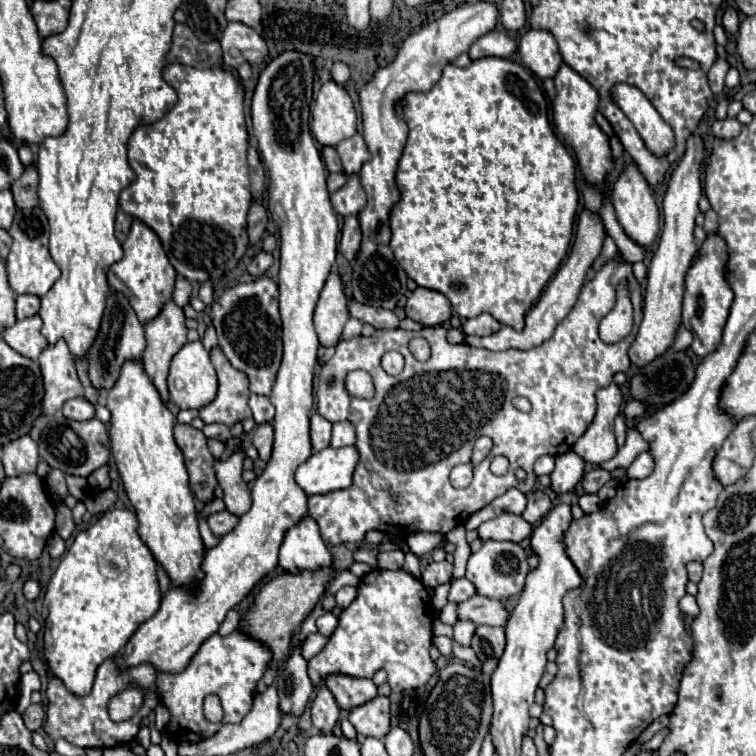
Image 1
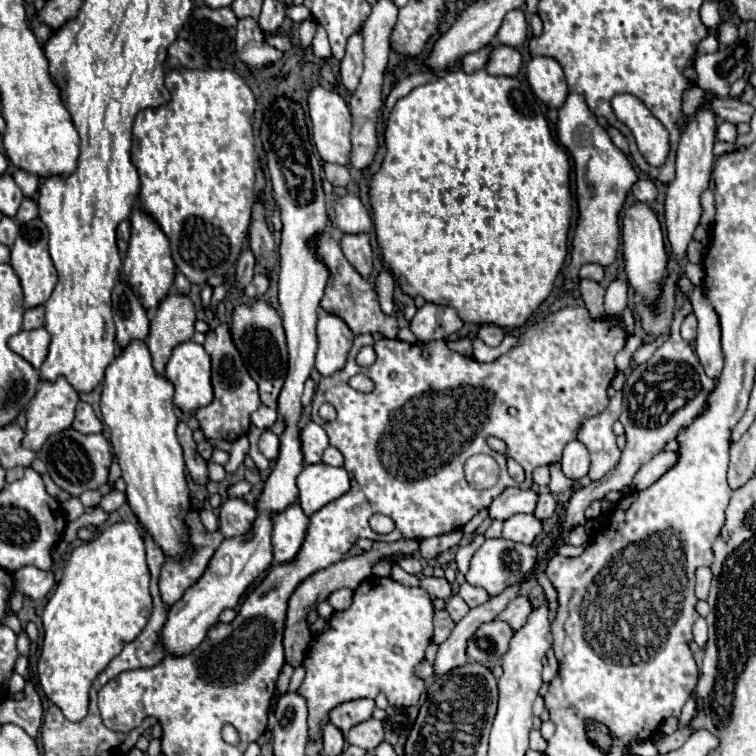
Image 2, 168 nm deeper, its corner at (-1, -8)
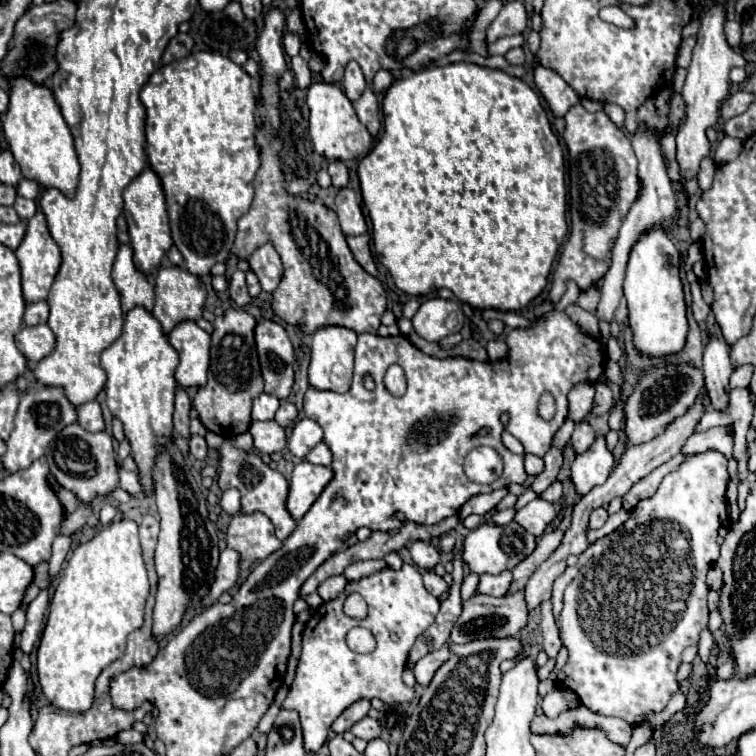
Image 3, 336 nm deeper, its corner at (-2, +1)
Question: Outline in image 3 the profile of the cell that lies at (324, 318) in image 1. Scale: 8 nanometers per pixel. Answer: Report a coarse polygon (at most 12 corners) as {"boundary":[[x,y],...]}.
{"boundary":[[322,327],[310,339],[308,383],[346,393],[356,333]]}

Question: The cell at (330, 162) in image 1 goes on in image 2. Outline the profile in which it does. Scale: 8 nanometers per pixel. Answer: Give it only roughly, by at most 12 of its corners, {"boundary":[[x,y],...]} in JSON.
{"boundary":[[325,164],[325,178],[333,186],[347,186],[349,172],[341,164]]}

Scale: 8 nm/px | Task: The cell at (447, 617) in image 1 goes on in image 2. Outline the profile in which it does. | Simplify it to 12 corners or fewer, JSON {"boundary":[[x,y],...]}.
{"boundary":[[455,594],[447,600],[445,610],[459,622],[469,606]]}

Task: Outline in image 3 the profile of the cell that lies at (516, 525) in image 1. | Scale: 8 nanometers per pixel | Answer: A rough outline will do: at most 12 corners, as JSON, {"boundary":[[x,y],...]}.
{"boundary":[[542,497],[516,513],[514,521],[540,537],[556,517]]}

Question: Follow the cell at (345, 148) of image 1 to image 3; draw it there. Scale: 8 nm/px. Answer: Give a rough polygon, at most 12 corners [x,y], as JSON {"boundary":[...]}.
{"boundary":[[372,87],[354,101],[360,123],[368,133],[380,131],[378,99]]}

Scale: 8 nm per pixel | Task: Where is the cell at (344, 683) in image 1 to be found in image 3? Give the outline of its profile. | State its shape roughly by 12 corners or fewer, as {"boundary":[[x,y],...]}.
{"boundary":[[368,699],[352,703],[334,723],[334,733],[344,733],[370,709]]}

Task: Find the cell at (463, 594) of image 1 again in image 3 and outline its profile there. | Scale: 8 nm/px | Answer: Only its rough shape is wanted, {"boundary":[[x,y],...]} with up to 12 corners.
{"boundary":[[512,571],[480,575],[478,593],[502,597]]}

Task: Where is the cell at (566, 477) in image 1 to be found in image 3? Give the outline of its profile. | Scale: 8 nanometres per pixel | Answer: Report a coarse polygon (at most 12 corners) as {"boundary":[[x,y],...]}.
{"boundary":[[586,419],[576,423],[572,447],[576,453],[588,451],[596,439]]}

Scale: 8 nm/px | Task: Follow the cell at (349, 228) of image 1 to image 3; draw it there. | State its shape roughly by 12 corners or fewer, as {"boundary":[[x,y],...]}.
{"boundary":[[370,235],[348,237],[354,259],[370,275],[378,275]]}

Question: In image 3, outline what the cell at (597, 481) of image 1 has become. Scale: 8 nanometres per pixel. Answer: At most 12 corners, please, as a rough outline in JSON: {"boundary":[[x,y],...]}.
{"boundary":[[604,507],[590,513],[588,531],[606,523],[608,513]]}

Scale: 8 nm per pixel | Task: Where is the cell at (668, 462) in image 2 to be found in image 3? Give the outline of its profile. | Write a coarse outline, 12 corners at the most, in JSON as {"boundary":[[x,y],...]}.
{"boundary":[[728,427],[694,433],[682,453],[720,451],[730,459],[734,439]]}

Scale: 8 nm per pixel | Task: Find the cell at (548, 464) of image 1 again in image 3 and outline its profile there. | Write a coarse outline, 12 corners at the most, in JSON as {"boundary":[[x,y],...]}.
{"boundary":[[526,455],[526,473],[536,477],[544,471],[542,457]]}

